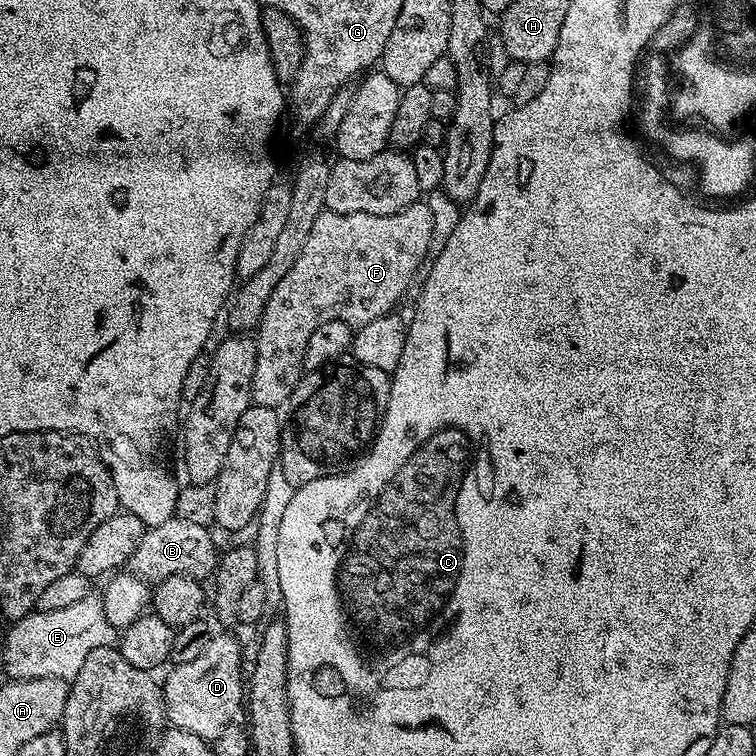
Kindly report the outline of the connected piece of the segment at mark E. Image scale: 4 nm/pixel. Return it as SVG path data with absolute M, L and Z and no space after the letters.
M93 594L62 610L42 610L11 621L4 636L4 672L8 680L62 678L72 681L82 670L90 650L111 648L117 643L118 628L106 618L99 595Z

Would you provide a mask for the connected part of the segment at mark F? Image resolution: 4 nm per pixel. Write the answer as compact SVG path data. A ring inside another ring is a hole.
M417 202L406 206L401 212L385 216L366 213L340 214L327 210L318 214L314 227L310 229L310 235L302 245L302 254L298 254L294 266L286 270L282 282L274 286L274 294L270 294L266 310L255 329L256 361L252 375L252 404L277 410L287 405L302 375L306 342L310 342L310 334L314 334L314 330L318 330L322 322L341 320L359 326L374 322L374 318L379 316L389 315L395 309L392 307L407 294L416 271L425 267L433 234L434 214L430 214L427 202Z

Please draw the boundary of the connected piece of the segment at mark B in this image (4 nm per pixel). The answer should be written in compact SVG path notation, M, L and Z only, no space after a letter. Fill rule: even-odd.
M178 519L162 522L162 526L154 526L142 534L142 542L138 542L138 550L128 559L127 567L140 580L155 586L171 576L189 576L204 582L216 571L218 551L212 541L213 533L202 526L194 526L194 522L182 522Z

